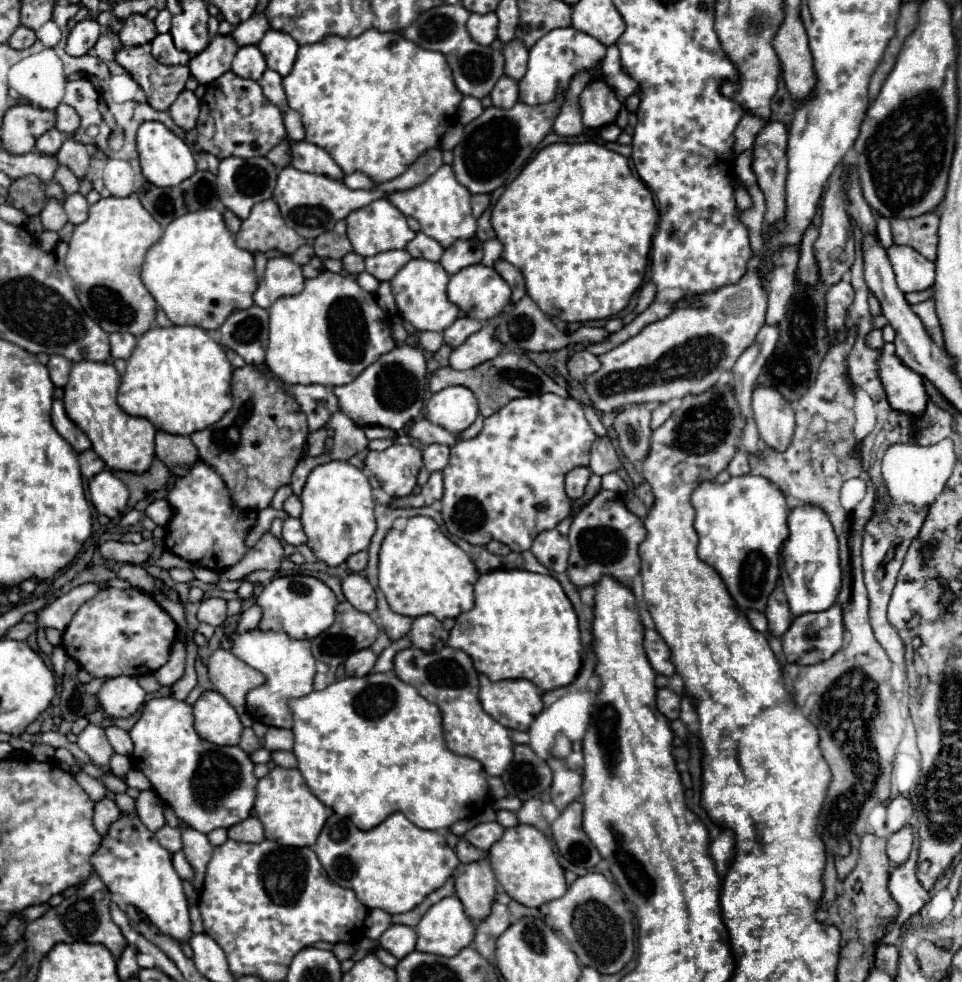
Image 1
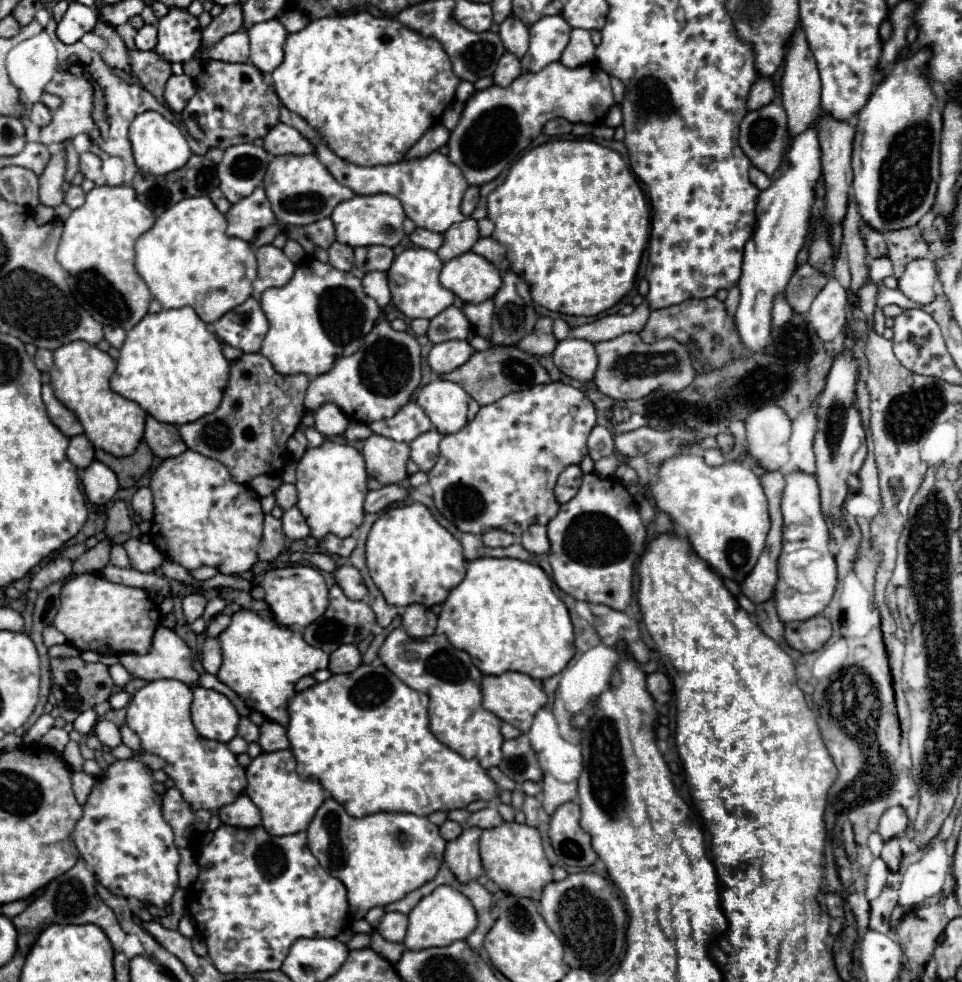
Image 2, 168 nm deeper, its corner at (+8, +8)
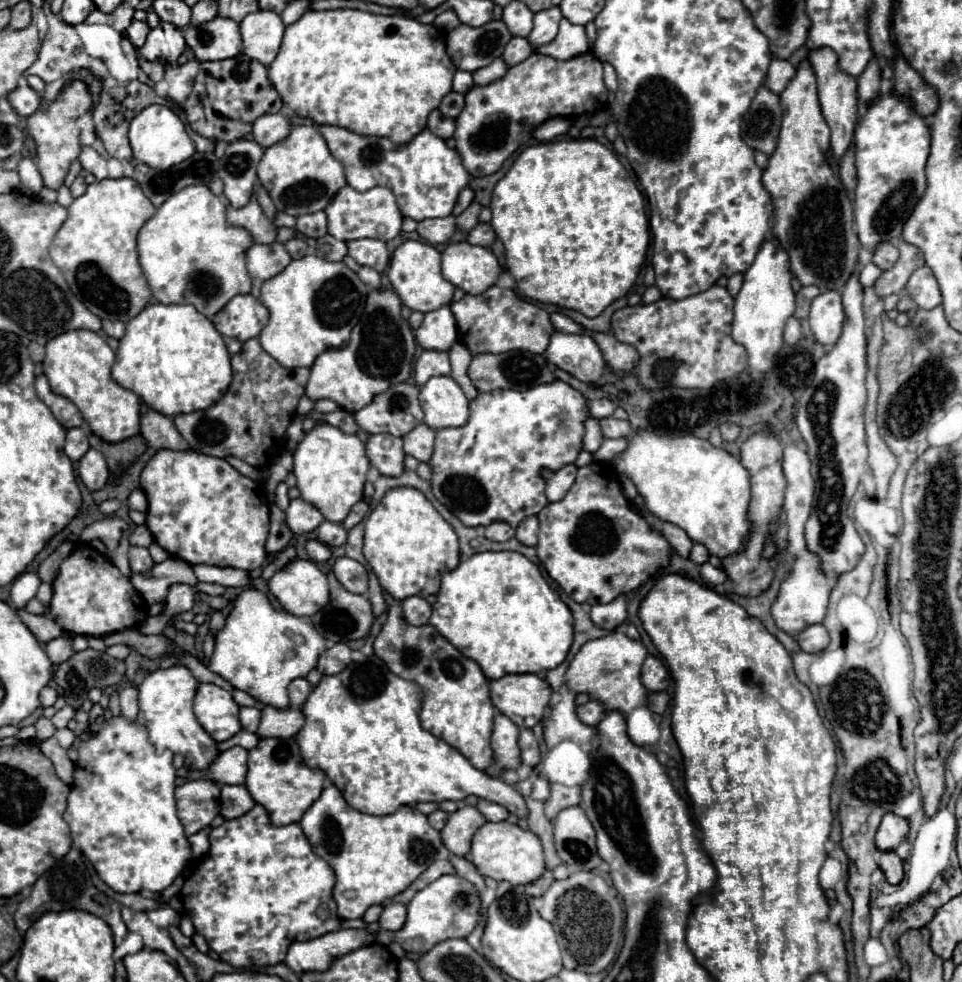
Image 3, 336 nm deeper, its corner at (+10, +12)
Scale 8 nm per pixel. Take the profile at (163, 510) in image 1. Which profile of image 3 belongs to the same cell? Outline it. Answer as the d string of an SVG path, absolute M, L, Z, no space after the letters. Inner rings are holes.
M133 490L129 496L129 508L131 510L139 510L139 512L147 512L147 498L143 494L143 490Z

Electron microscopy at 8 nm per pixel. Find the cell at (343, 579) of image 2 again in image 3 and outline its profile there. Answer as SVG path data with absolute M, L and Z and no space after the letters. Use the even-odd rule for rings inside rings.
M341 556L333 564L333 572L335 572L337 580L345 588L349 588L349 592L357 592L357 594L367 592L367 570L357 560Z

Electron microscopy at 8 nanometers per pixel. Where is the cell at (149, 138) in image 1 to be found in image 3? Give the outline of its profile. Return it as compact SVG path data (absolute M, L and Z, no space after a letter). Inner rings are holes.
M159 104L147 106L131 120L129 140L131 140L133 156L143 164L149 164L151 168L171 168L173 164L187 160L195 152L195 144L189 138L183 120L171 108L159 106Z

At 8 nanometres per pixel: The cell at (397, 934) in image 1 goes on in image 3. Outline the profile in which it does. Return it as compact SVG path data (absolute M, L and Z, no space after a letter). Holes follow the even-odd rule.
M393 902L393 904L387 904L383 908L383 914L379 918L379 926L383 930L399 930L407 920L407 908L405 904L399 904L399 902Z

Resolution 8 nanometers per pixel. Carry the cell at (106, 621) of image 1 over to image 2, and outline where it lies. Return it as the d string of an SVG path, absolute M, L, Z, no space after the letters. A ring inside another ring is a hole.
M83 574L69 580L61 590L61 608L53 620L53 626L65 634L67 644L75 646L77 650L97 652L97 654L147 654L153 644L153 634L161 622L161 614L149 594L141 588L129 588L123 584L111 584L103 580L99 574Z

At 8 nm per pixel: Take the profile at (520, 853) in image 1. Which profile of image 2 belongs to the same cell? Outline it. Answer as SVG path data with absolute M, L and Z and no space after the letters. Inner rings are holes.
M503 822L497 828L483 830L479 840L479 850L487 878L491 878L501 890L513 896L533 896L535 892L541 892L549 882L553 882L551 878L553 866L549 864L543 852L537 828L519 822Z

